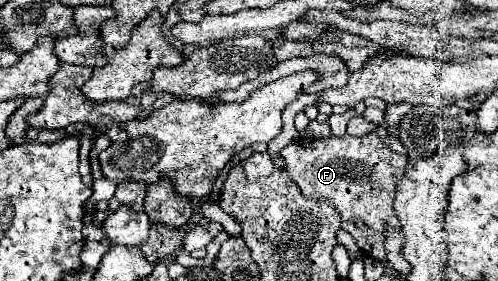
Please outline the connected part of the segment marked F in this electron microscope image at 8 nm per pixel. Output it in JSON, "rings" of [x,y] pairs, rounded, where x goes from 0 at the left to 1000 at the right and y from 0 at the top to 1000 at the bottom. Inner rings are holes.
{"rings":[[[753,473],[709,488],[657,488],[657,495],[596,495],[564,530],[564,559],[576,573],[576,616],[584,644],[600,658],[616,708],[653,708],[673,730],[685,765],[685,815],[705,829],[721,886],[761,929],[773,929],[777,900],[769,886],[773,815],[801,808],[793,772],[793,673],[813,630],[817,552],[785,537],[765,488]],[[697,573],[697,580],[693,580]],[[741,694],[741,701],[717,701]],[[709,779],[725,779],[737,815],[721,815]]]}

